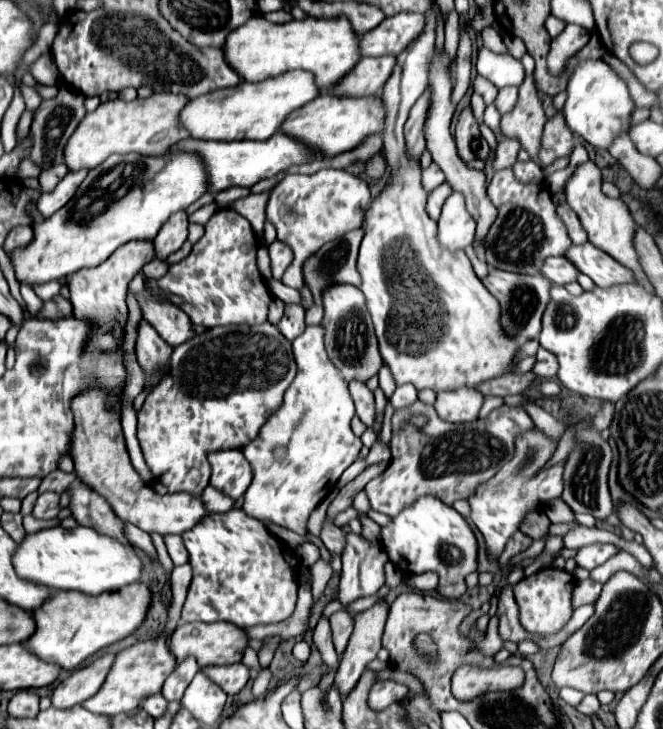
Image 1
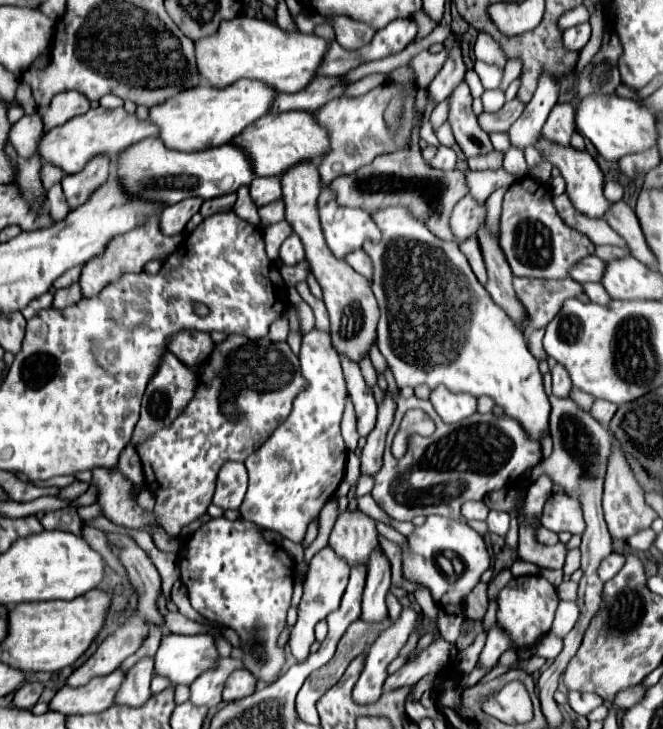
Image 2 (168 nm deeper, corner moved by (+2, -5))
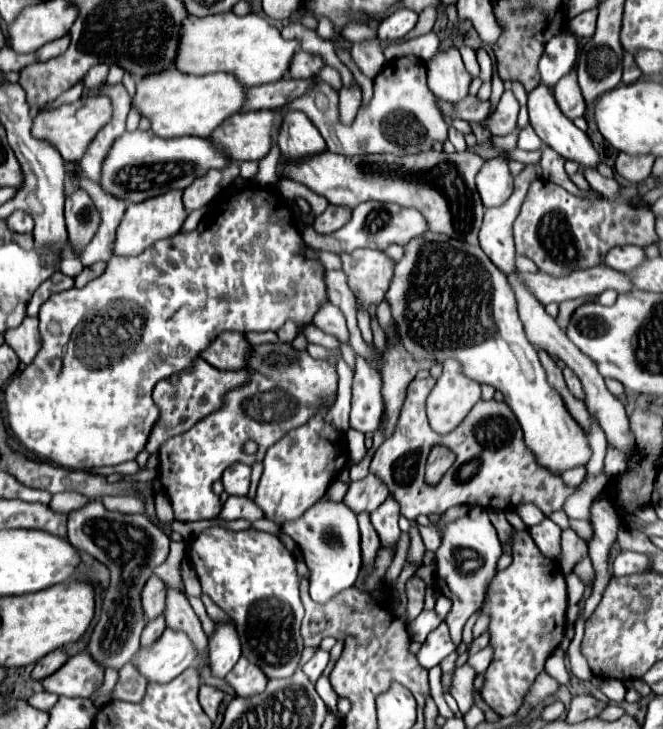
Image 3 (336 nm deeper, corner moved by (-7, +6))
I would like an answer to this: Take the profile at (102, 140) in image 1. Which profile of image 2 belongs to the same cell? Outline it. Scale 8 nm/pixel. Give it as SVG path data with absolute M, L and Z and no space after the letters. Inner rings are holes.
M96 107L60 127L42 133L38 141L38 153L46 163L62 169L64 173L78 173L84 169L88 159L92 159L92 155L118 155L120 151L124 151L124 147L130 147L132 143L154 135L158 135L158 127L154 127L150 121L138 121L136 115L128 115L124 107L118 107L114 111Z

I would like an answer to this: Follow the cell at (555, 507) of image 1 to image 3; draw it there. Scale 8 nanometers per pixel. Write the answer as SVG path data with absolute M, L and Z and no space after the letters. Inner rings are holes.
M433 378L413 380L409 384L395 434L375 450L369 466L371 474L377 476L389 488L389 494L399 502L401 514L407 520L415 520L419 514L443 514L459 504L477 504L487 510L513 510L517 504L533 502L545 516L563 510L567 498L577 492L577 488L569 488L561 476L537 462L535 454L523 440L523 430L513 410L505 402L479 400L459 428L449 434L437 434L429 426L425 410L427 396L433 386ZM433 446L445 446L457 454L457 458L443 474L441 482L427 484L425 464Z

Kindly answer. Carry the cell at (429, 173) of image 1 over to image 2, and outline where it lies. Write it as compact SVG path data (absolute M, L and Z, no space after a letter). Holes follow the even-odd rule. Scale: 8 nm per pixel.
M440 145L436 157L432 159L432 167L436 167L436 169L454 169L454 165L456 165L454 149Z

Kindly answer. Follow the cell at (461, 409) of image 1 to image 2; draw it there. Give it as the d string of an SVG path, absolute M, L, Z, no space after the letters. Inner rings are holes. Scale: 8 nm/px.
M444 385L432 391L430 403L444 423L456 423L476 413L476 397L468 393L452 393Z

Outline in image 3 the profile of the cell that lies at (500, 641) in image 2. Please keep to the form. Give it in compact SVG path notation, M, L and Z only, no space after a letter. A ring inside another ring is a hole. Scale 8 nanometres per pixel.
M485 646L481 652L477 652L475 656L469 658L469 664L475 668L475 672L485 672L487 666L491 664L491 658L493 658L493 646Z

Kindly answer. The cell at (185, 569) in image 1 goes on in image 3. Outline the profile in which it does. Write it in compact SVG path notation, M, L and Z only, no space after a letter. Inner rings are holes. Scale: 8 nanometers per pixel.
M81 652L71 656L65 666L43 682L43 686L57 696L91 698L103 686L103 674L105 668L87 656L87 652Z

